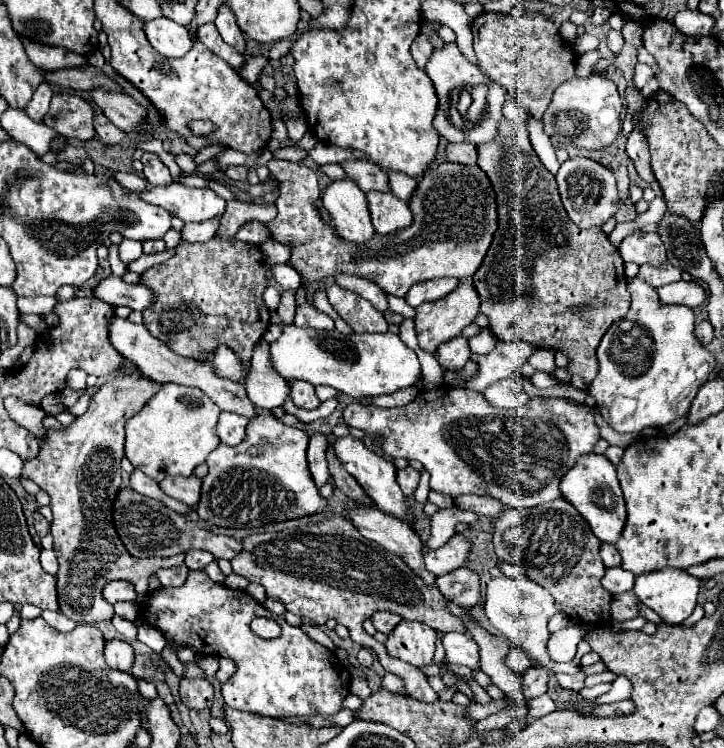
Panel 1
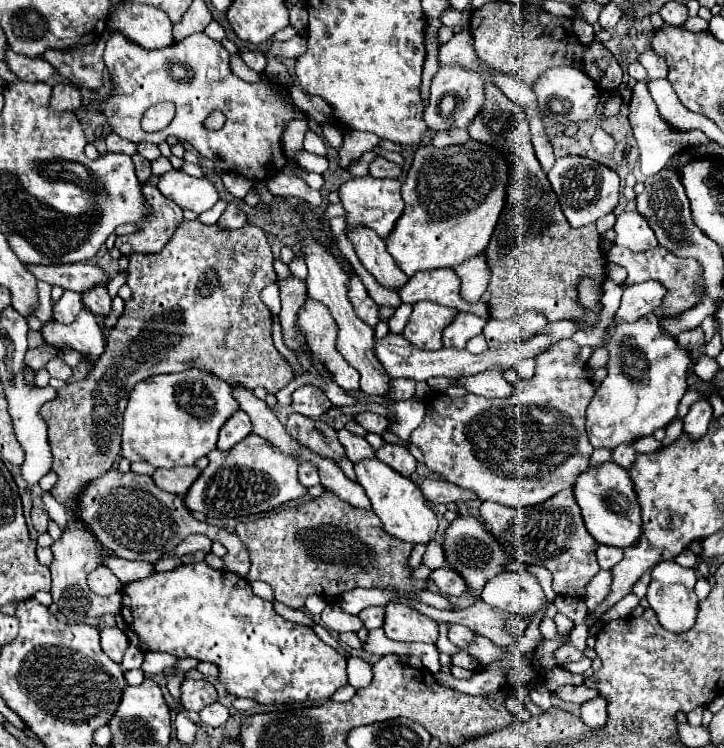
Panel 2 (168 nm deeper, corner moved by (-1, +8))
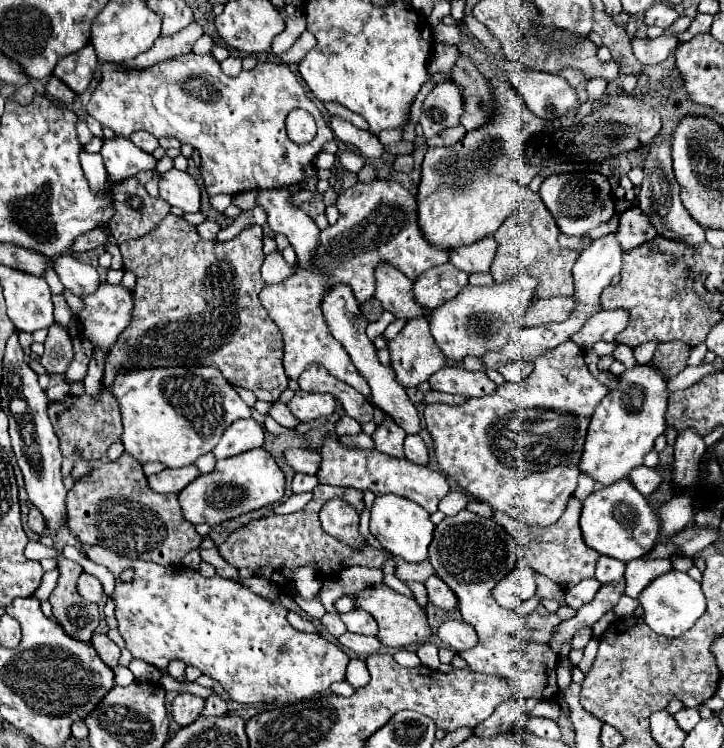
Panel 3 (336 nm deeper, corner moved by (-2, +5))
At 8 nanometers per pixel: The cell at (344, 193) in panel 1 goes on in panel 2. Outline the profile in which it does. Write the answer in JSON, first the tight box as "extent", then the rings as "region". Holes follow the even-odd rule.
{"extent":[348,228,408,290],"region":[[[356,228],[348,236],[350,236],[350,242],[354,244],[354,250],[362,266],[376,278],[380,286],[390,290],[400,290],[408,282],[408,276],[402,274],[402,270],[386,250],[384,240],[378,238],[374,230]]]}

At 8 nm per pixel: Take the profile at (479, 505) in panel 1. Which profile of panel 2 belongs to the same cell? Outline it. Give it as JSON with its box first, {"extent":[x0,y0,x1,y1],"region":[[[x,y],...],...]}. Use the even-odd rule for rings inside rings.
{"extent":[418,478,476,504],"region":[[[422,478],[418,482],[418,488],[420,492],[424,494],[426,500],[430,500],[432,504],[448,504],[448,502],[458,502],[458,500],[476,500],[474,492],[470,490],[462,490],[446,480],[434,480],[434,478]]]}

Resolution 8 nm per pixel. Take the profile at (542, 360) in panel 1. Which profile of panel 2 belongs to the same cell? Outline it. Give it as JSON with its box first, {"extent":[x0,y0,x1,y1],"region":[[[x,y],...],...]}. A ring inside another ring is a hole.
{"extent":[410,340,594,508],"region":[[[574,340],[558,342],[558,346],[552,346],[546,350],[546,354],[540,354],[536,358],[536,372],[530,380],[516,382],[514,392],[508,398],[490,400],[476,394],[466,394],[462,398],[446,398],[442,394],[432,394],[432,400],[428,398],[428,408],[424,422],[414,430],[414,438],[410,438],[424,454],[424,464],[434,470],[436,474],[442,474],[444,480],[472,490],[478,498],[506,504],[512,508],[528,508],[536,506],[540,502],[546,502],[560,490],[572,488],[578,474],[582,474],[588,468],[588,460],[594,452],[586,438],[586,408],[592,400],[592,390],[586,384],[582,386],[564,386],[564,382],[574,382],[574,374],[578,378],[586,376],[586,362],[578,358],[580,346]]]}

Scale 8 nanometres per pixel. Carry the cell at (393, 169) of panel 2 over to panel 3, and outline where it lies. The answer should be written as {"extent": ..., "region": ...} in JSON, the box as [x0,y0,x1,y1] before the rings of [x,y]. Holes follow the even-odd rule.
{"extent":[391,155,413,173],"region":[[[397,155],[391,167],[393,167],[393,171],[409,173],[409,171],[413,169],[413,157],[411,157],[411,155]]]}

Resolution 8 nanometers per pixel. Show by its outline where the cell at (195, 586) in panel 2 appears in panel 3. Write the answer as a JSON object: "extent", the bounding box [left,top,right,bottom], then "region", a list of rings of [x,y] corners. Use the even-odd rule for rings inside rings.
{"extent":[85,547,349,703],"region":[[[85,547],[85,553],[87,553],[87,557],[89,557],[91,561],[105,565],[105,567],[115,575],[117,587],[115,587],[113,599],[115,599],[115,615],[117,615],[117,621],[119,621],[119,633],[123,635],[125,645],[127,645],[127,649],[131,651],[131,655],[133,655],[135,659],[143,659],[143,661],[155,665],[155,667],[161,669],[161,671],[163,671],[163,669],[169,665],[169,661],[173,661],[173,659],[179,659],[179,661],[183,661],[185,665],[195,665],[197,669],[203,671],[203,675],[207,675],[207,677],[211,677],[211,679],[219,681],[221,687],[231,695],[231,699],[233,699],[233,701],[239,701],[239,703],[295,703],[295,701],[309,699],[309,697],[315,697],[315,695],[319,695],[319,693],[325,693],[325,691],[331,687],[331,683],[345,681],[345,667],[347,667],[347,663],[349,663],[347,653],[343,653],[337,645],[329,643],[329,641],[327,641],[325,637],[321,637],[319,633],[313,633],[313,635],[311,635],[311,633],[301,633],[301,631],[293,629],[293,627],[289,625],[289,621],[285,619],[285,615],[287,615],[287,609],[285,609],[285,607],[275,605],[275,603],[269,603],[267,599],[263,599],[263,597],[251,593],[249,587],[245,587],[245,585],[239,583],[239,581],[223,579],[223,577],[219,577],[219,575],[215,575],[215,577],[211,577],[211,579],[205,579],[199,571],[187,569],[187,567],[183,567],[183,565],[163,567],[163,565],[155,565],[155,563],[147,563],[147,561],[131,561],[131,559],[121,557],[121,555],[117,555],[117,553],[109,553],[109,551],[103,549],[103,547]],[[125,569],[133,569],[133,571],[135,571],[135,575],[133,575],[131,581],[123,581],[123,579],[121,579],[121,573],[123,573]]]}

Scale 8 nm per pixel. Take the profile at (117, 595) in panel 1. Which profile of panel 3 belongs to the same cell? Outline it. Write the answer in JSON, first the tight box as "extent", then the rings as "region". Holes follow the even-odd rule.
{"extent":[77,573,103,603],"region":[[[83,573],[77,579],[77,591],[87,601],[93,601],[93,603],[99,603],[101,597],[103,597],[103,585],[101,585],[101,581],[95,575],[89,575],[89,573]]]}

